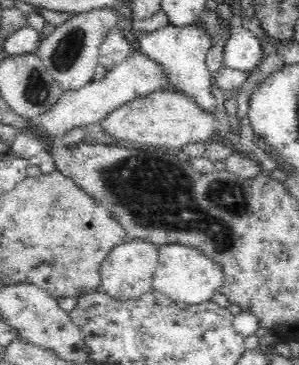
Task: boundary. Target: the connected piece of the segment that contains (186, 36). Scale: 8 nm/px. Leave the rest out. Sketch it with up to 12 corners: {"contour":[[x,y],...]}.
{"contour":[[206,25],[134,30],[173,89],[216,118]]}

